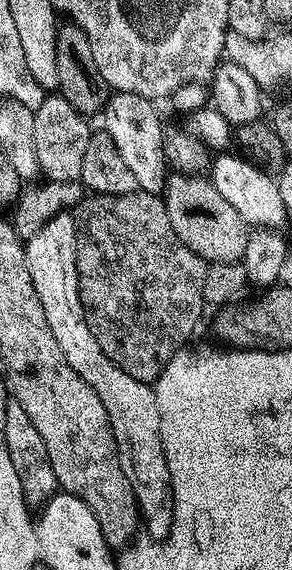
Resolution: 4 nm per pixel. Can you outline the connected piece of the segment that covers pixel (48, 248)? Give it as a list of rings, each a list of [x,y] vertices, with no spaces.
[[[69,213],[55,214],[25,243],[28,272],[32,275],[36,296],[40,296],[44,316],[48,316],[48,328],[52,328],[52,336],[56,336],[56,344],[60,344],[60,350],[64,352],[70,367],[94,389],[96,396],[100,396],[108,412],[118,459],[138,501],[141,525],[150,533],[147,535],[151,539],[165,540],[170,537],[174,523],[174,493],[162,451],[160,408],[156,404],[153,385],[128,376],[124,368],[117,366],[102,351],[92,328],[86,323],[86,309],[78,295],[77,235],[78,229]]]

